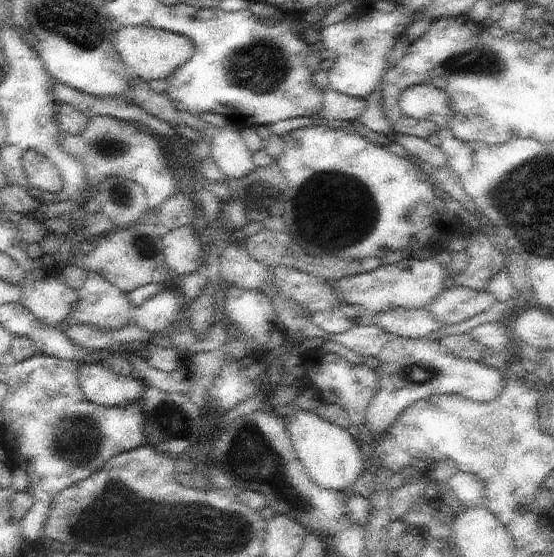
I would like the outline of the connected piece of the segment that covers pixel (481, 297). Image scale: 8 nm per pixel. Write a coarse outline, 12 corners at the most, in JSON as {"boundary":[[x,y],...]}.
{"boundary":[[453,285],[423,309],[451,327],[497,299]]}

